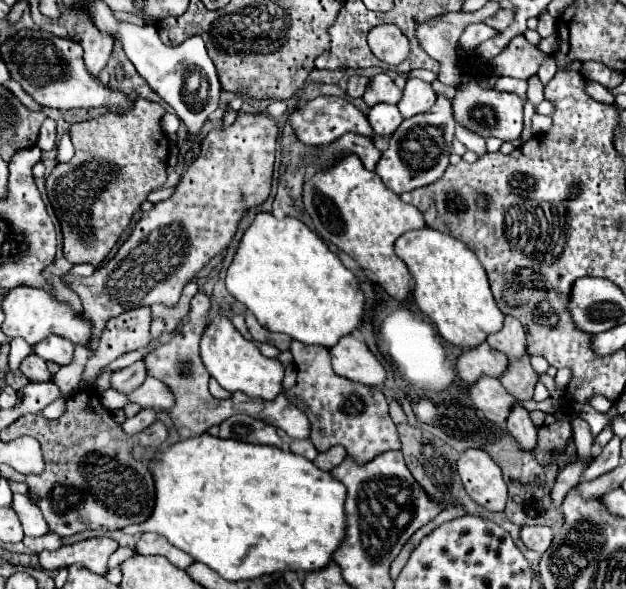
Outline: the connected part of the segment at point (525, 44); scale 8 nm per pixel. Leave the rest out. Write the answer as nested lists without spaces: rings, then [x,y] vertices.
[[[524,36],[512,38],[508,47],[493,60],[493,69],[498,76],[528,80],[544,62],[544,52],[534,48]]]

